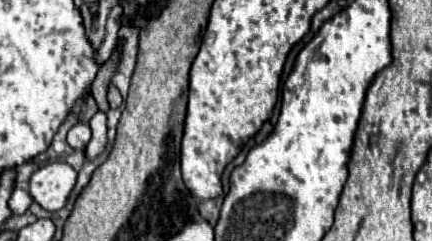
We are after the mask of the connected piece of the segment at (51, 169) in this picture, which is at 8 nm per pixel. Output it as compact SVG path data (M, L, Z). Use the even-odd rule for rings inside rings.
M50 163L30 177L30 195L46 211L60 211L76 185L76 171L68 163Z

